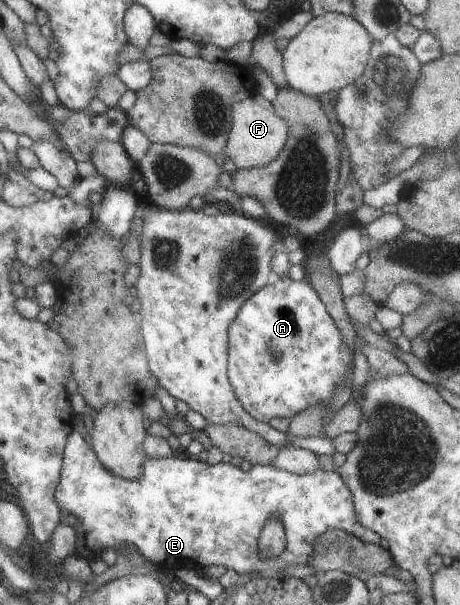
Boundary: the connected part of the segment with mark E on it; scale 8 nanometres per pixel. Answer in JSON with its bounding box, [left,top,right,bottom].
[54,429,382,581]

